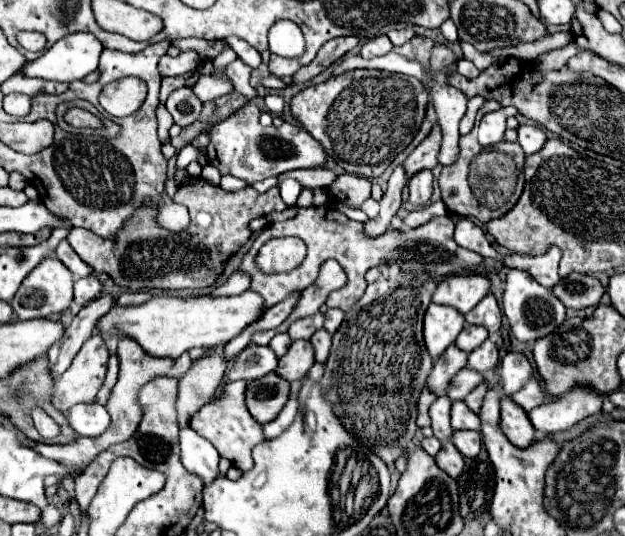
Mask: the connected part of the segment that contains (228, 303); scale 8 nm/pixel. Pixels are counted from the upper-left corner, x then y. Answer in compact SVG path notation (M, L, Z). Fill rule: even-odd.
M244 291L234 297L152 297L142 305L114 305L108 315L96 323L96 333L104 339L134 339L152 357L180 357L192 347L216 347L228 343L244 327L260 319L264 313L262 297Z

